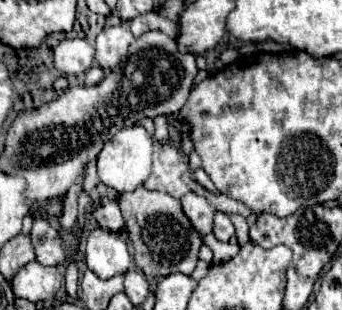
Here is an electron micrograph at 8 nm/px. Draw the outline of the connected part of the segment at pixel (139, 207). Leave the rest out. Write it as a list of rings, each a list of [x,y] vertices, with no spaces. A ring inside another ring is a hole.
[[[142,185],[130,193],[122,193],[118,201],[130,241],[134,243],[136,265],[148,277],[166,277],[170,273],[190,275],[198,263],[198,249],[202,239],[194,233],[188,217],[182,213],[180,201],[158,191],[148,191]]]

